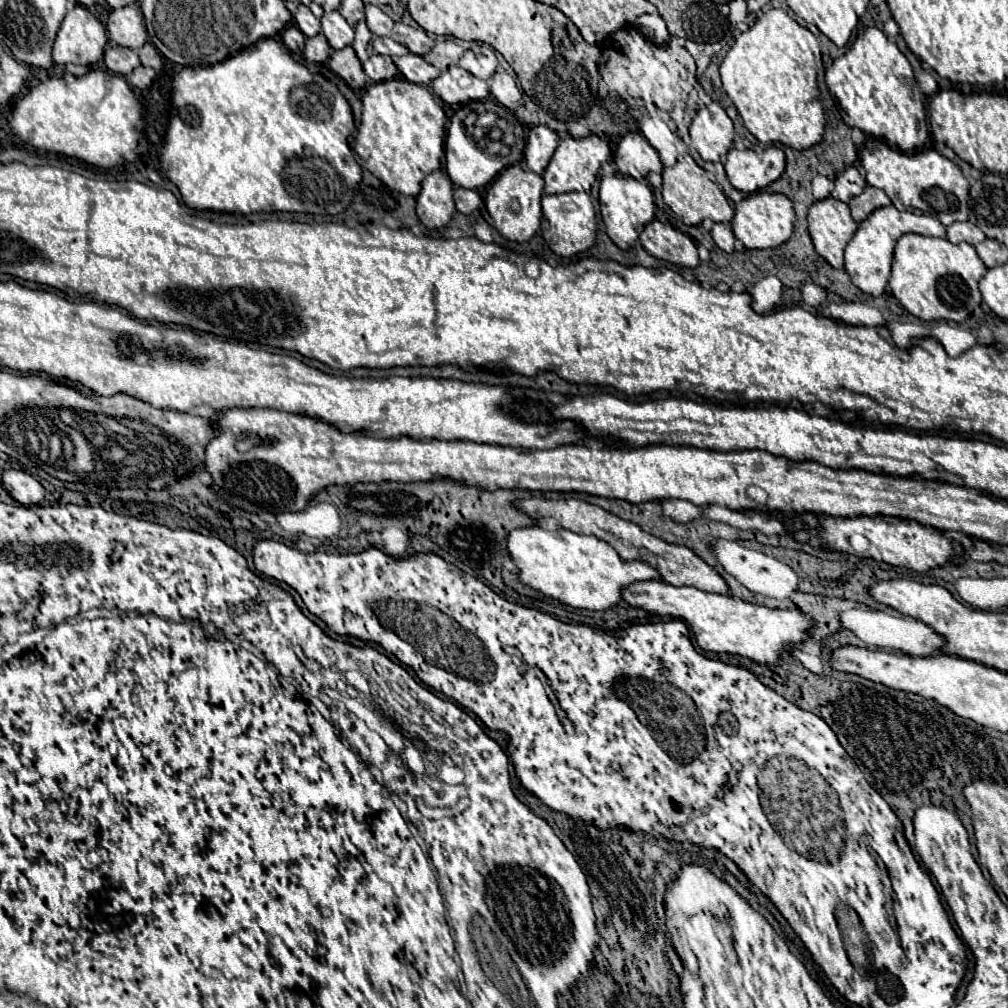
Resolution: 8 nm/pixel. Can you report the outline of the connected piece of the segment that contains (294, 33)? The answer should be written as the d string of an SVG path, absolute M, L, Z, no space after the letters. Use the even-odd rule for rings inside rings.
M286 27L286 29L282 31L282 41L284 41L284 45L286 45L290 51L302 51L306 37L300 33L300 29L296 29L296 27Z

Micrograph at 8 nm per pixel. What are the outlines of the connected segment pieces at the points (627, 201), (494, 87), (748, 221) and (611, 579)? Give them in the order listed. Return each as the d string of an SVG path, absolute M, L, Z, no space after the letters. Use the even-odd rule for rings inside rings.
M602 177L600 181L600 213L606 225L608 237L620 247L630 249L644 229L654 219L654 195L646 183L640 183L632 177Z
M496 71L490 79L488 79L488 87L490 87L490 93L508 109L516 111L518 107L524 105L524 99L522 99L522 91L518 89L516 81L504 71Z
M758 191L748 195L736 205L736 215L730 223L734 235L744 243L746 249L770 249L790 239L792 225L794 225L794 209L786 195Z
M524 527L508 533L508 551L520 567L520 581L554 597L570 607L608 611L622 603L622 589L636 581L660 579L660 573L646 561L622 561L616 549L594 537L568 529L546 531L542 527Z

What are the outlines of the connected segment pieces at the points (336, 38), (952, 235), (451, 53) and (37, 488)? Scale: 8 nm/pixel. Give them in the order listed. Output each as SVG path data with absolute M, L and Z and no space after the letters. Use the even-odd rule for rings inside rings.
M338 11L324 13L322 31L334 49L344 49L344 47L352 45L352 41L354 41L354 29L346 23L346 19Z
M952 223L948 227L948 241L950 243L970 243L970 245L976 245L980 243L984 237L984 233L972 225L972 223Z
M452 40L436 41L431 51L424 55L424 59L442 71L450 65L457 65L464 52L464 49Z
M6 469L2 475L2 485L4 489L22 505L36 505L44 499L45 489L28 473L16 471L16 469Z

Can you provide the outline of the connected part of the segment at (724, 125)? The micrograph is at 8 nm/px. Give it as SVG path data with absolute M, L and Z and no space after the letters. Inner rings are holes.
M718 103L702 107L689 127L690 139L704 161L718 163L724 161L732 147L734 125L732 119Z

